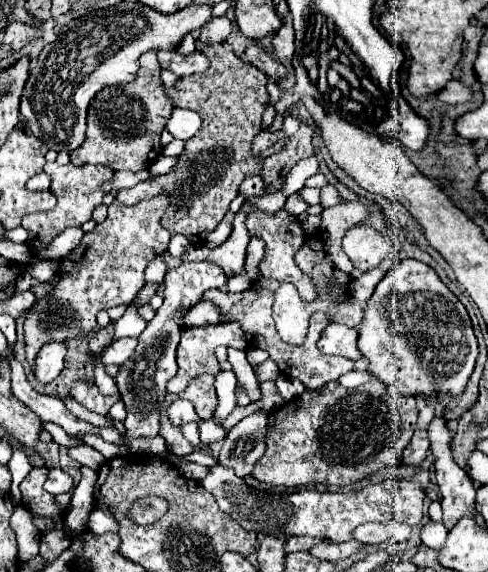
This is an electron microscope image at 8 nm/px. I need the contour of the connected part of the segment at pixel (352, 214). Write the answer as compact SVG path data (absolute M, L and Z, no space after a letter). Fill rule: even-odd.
M341 201L339 205L325 209L321 215L321 227L319 227L321 241L325 243L325 249L333 265L347 275L353 273L353 263L343 253L341 239L351 225L361 223L367 217L369 217L369 207L363 205L361 201Z

